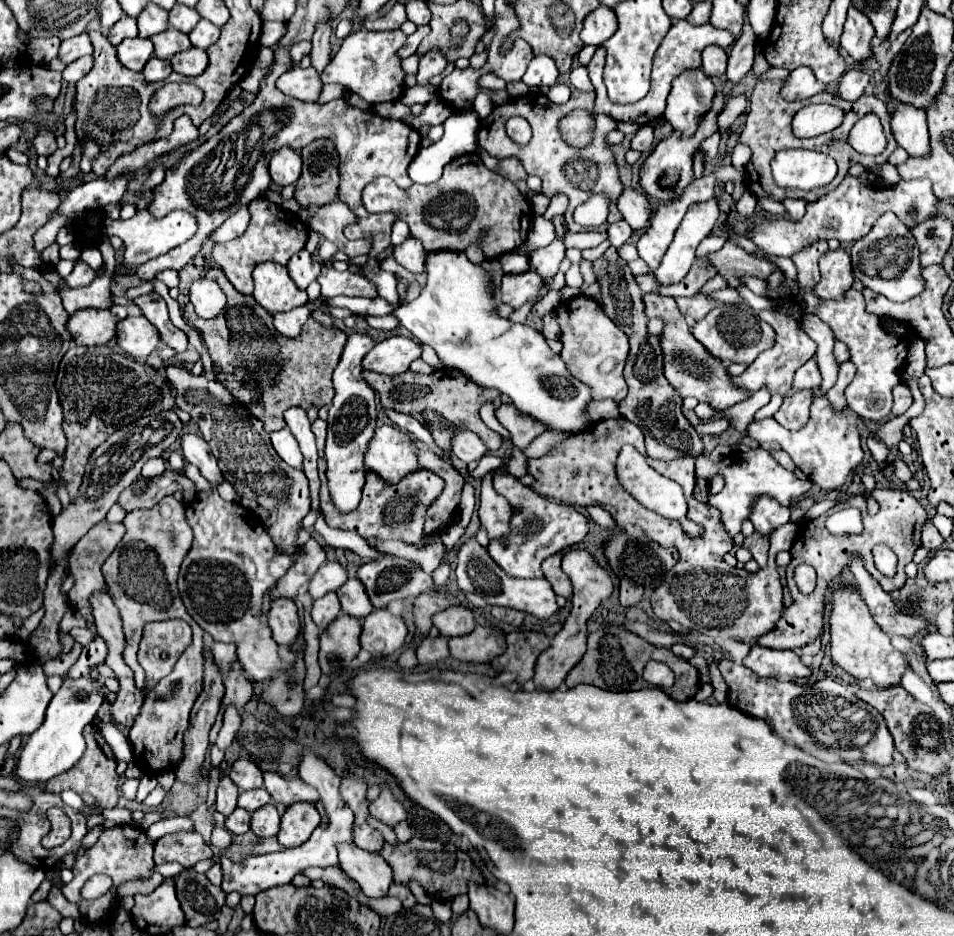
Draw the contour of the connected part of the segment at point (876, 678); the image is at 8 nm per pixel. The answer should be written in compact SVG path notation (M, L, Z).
M836 588L834 592L830 636L832 662L856 680L872 680L878 688L892 688L900 684L900 678L910 668L906 656L890 644L890 636L878 628L864 600L860 600L858 592L852 588Z

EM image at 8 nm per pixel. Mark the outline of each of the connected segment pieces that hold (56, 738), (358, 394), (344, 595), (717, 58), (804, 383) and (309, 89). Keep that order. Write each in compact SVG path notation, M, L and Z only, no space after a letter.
M82 676L78 680L64 678L62 688L54 694L46 710L44 724L26 738L24 748L20 750L18 764L16 764L16 776L28 784L38 784L72 768L80 760L86 748L82 730L86 724L94 720L104 698L106 698L106 692L104 692L102 680L94 680L92 676Z
M352 332L344 344L342 356L338 366L332 374L334 384L334 400L328 410L328 438L324 448L326 458L326 476L328 476L328 490L330 500L340 512L350 512L358 506L364 486L364 452L368 448L370 438L376 430L376 394L368 386L368 382L362 378L362 356L374 346L372 338L368 334Z
M350 578L342 588L338 588L336 594L340 598L342 612L348 616L362 620L374 610L374 606L370 604L370 600L364 592L364 586L358 582L358 578Z
M708 46L704 52L702 52L702 70L706 72L706 76L722 76L726 72L726 52L724 48L718 48L718 46Z
M810 358L804 366L800 366L800 368L796 370L794 388L792 388L786 396L792 396L792 394L798 392L798 390L812 390L812 392L818 392L818 386L820 386L820 370L818 370L816 360Z
M292 68L288 72L284 72L278 80L276 86L280 92L284 92L286 96L304 100L304 102L314 102L322 90L322 82L318 72L314 72L314 68Z

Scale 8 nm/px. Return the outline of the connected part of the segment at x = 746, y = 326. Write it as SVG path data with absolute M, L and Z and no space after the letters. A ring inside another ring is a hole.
M724 304L720 308L710 310L704 316L704 320L700 320L692 326L692 334L708 348L708 352L712 356L720 358L724 364L730 364L730 362L752 364L760 352L774 346L772 326L760 318L756 322L756 312L748 304L740 304L740 306Z

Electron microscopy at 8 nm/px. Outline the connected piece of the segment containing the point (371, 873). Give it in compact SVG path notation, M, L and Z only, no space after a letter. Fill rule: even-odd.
M338 844L340 868L362 888L368 898L382 898L392 884L392 870L382 860L356 844Z

